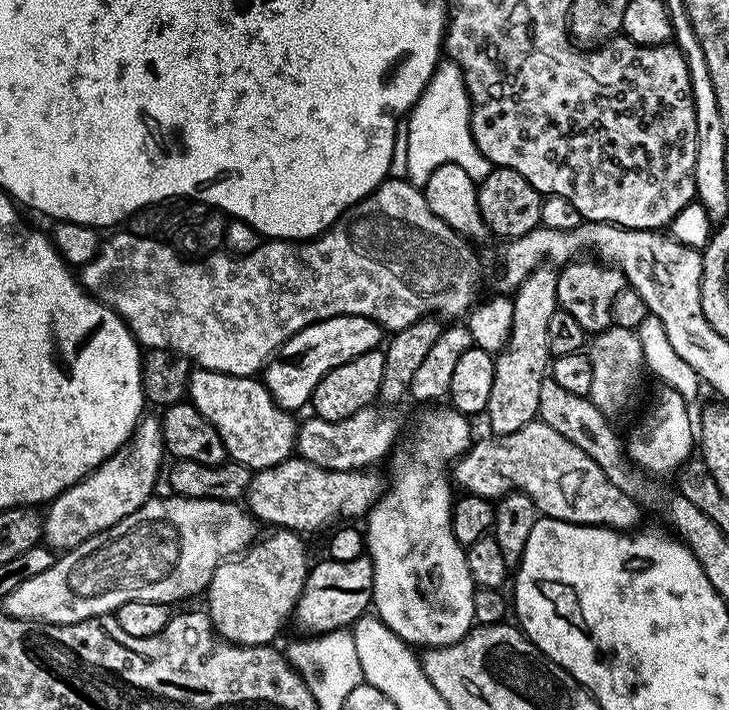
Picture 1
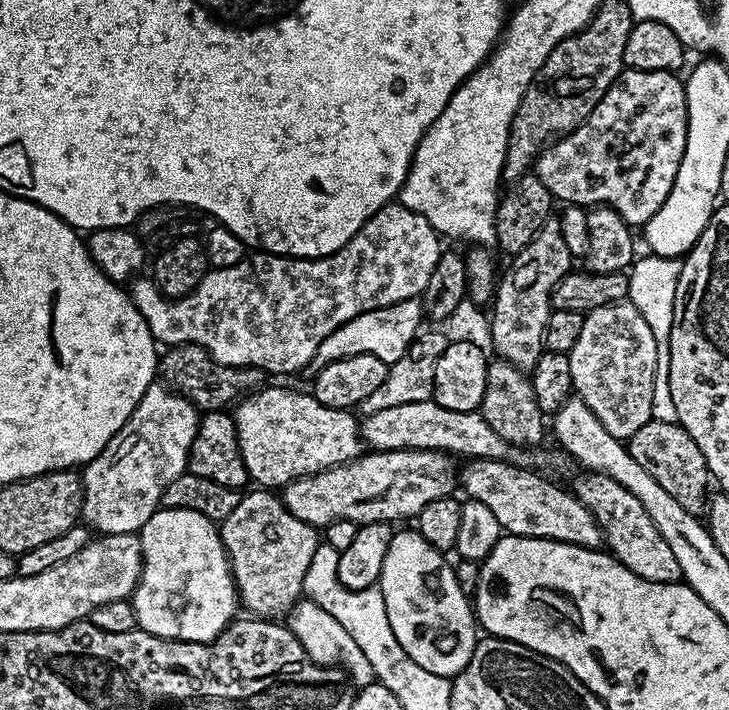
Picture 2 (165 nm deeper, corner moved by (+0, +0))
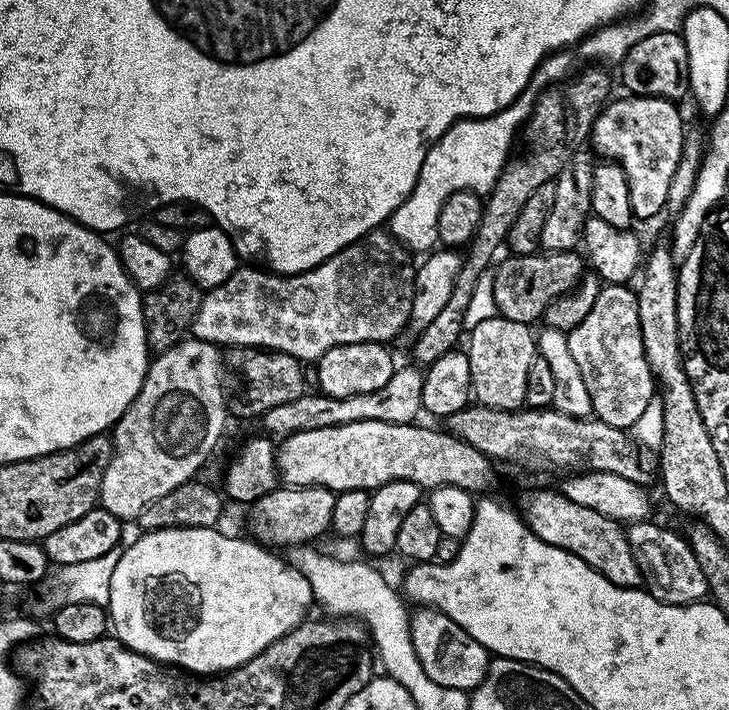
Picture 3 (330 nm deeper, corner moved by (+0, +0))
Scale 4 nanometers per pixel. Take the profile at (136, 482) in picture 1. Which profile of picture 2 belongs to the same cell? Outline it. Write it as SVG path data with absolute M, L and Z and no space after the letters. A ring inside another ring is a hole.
M153 382L118 434L110 438L107 446L89 464L83 465L84 501L80 511L83 523L93 533L106 536L139 533L140 527L161 507L160 499L166 486L186 471L190 446L200 418L201 413L185 396L179 396L163 383Z

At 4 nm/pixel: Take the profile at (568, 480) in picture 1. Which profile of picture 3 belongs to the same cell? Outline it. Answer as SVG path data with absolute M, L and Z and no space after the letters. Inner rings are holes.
M651 519L639 520L626 528L630 550L652 596L667 604L701 603L708 596L708 583L706 574L702 574L702 566L698 566L698 558L694 558L692 547L681 533L679 536L660 524L652 523Z

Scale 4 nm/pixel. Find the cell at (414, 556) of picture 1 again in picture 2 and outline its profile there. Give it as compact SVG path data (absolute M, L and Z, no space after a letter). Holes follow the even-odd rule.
M393 531L390 546L386 550L386 562L382 562L378 587L386 602L386 618L390 618L390 630L394 630L398 646L402 646L402 650L406 650L406 654L410 654L410 658L414 658L414 662L422 666L422 670L451 678L464 669L466 662L470 662L474 654L478 639L478 621L470 603L470 596L458 586L453 565L444 560L447 560L445 553L430 546L430 542L426 542L420 532Z

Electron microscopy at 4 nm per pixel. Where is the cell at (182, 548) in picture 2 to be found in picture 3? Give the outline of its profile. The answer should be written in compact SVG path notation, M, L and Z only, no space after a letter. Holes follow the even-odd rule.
M219 527L163 528L157 532L140 534L140 537L132 545L127 545L124 548L124 553L118 559L118 564L115 566L113 577L110 580L110 596L106 607L110 617L110 628L115 639L138 654L149 656L152 660L159 660L165 666L175 666L188 674L223 674L250 662L250 658L262 654L262 650L266 650L266 646L270 646L278 638L282 638L290 629L299 626L309 615L308 607L313 607L314 604L310 582L306 582L303 574L285 557L283 560L282 557L275 556L275 554L280 554L269 550L255 539L239 540L236 536L227 536L226 533L220 531Z

